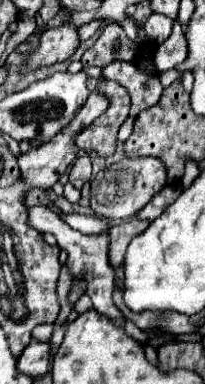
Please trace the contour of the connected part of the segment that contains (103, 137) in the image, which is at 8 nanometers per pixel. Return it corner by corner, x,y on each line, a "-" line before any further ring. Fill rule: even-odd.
88,79
88,91
102,91
106,99
110,99
110,107
106,113
102,113
90,127
84,127
74,143
78,143
80,149
86,151
96,151
100,157
110,157
116,149
116,133
120,125
126,121
128,111
130,111
130,95
126,95
124,87
118,83
110,81
100,81
100,79

